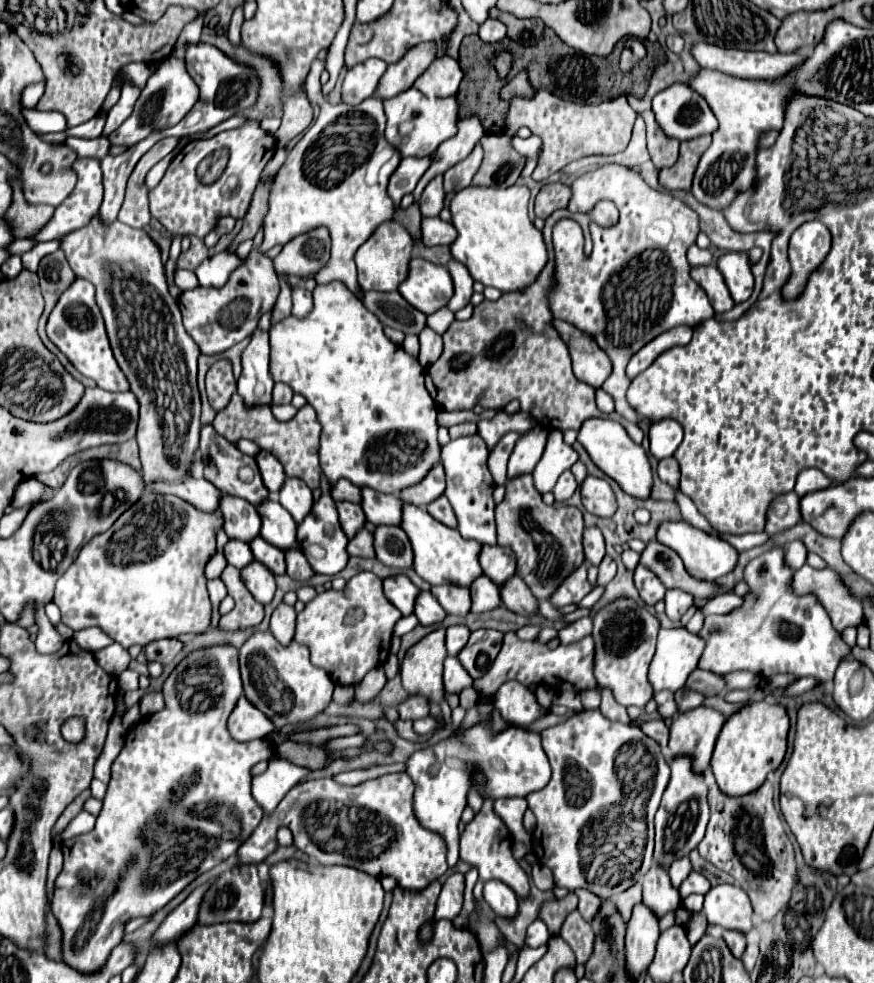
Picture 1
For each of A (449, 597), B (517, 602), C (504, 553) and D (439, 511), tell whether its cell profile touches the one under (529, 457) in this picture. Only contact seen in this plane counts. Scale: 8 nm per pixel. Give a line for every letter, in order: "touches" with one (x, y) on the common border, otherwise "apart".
A: apart
B: apart
C: apart
D: apart

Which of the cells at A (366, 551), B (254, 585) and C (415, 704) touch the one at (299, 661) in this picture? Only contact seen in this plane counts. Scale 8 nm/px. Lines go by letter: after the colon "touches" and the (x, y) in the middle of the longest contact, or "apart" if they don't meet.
A: apart
B: apart
C: apart

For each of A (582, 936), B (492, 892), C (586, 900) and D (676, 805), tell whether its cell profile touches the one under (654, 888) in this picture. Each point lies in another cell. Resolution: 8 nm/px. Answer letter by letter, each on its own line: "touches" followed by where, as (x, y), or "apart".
A: apart
B: apart
C: apart
D: touches (661, 866)

